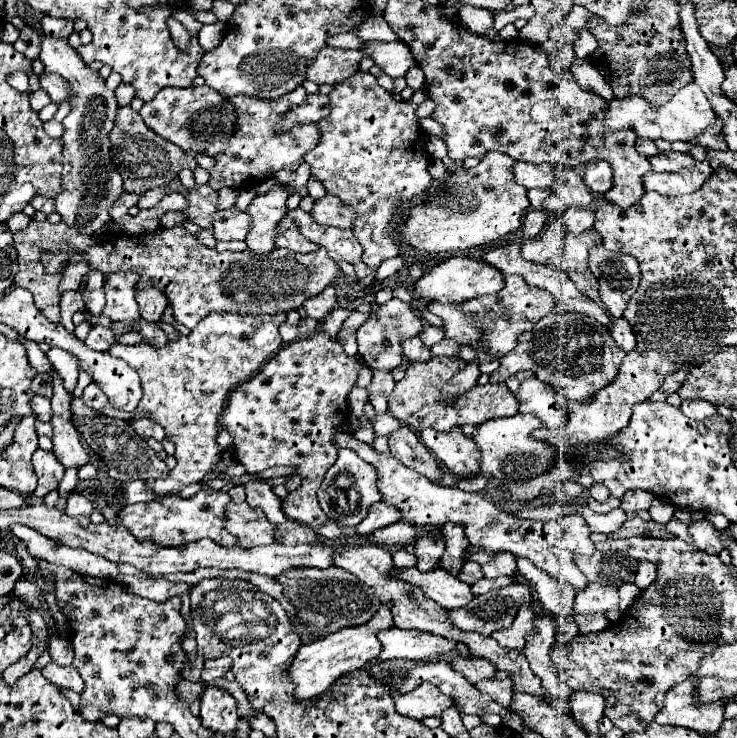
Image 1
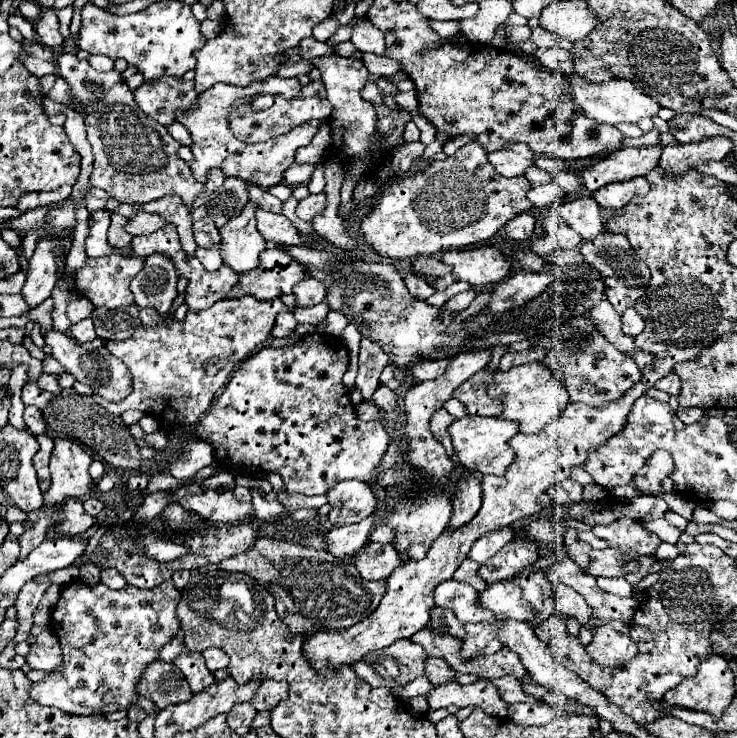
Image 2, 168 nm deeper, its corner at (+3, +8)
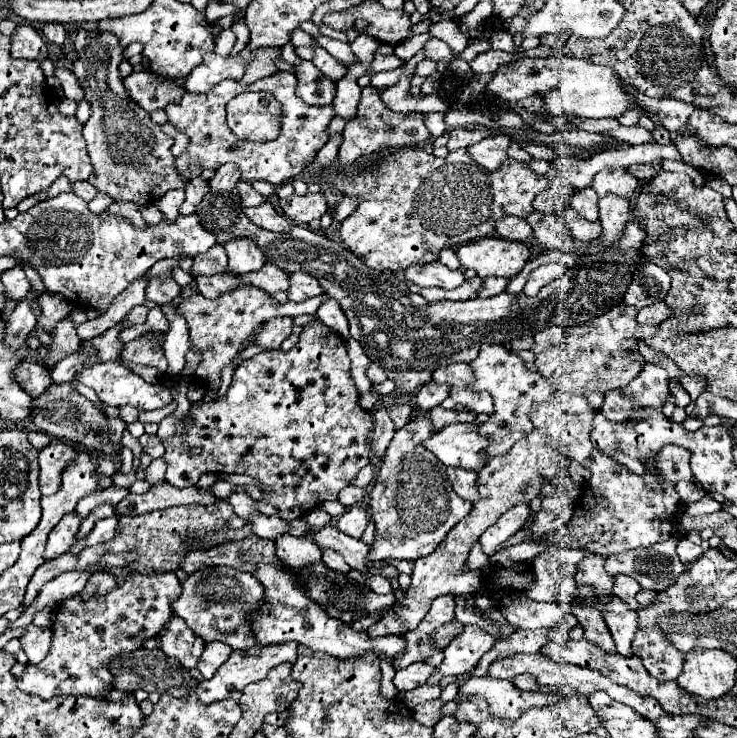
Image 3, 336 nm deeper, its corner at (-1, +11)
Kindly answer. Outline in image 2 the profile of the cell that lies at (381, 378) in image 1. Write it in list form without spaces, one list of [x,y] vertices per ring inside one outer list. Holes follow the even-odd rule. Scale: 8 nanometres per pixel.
[[[383,384],[377,388],[373,400],[375,400],[375,404],[377,404],[381,410],[385,410],[385,412],[393,412],[393,410],[397,408],[397,396],[395,396],[395,392],[389,390],[389,388],[383,386]]]

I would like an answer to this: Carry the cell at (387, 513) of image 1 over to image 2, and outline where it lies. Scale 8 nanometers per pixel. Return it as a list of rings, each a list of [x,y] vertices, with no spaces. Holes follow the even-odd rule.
[[[369,516],[357,524],[329,530],[325,534],[325,544],[329,544],[327,550],[333,556],[337,556],[339,560],[345,560],[345,556],[353,556],[359,548],[363,548],[367,544],[373,524],[375,524],[375,516]]]

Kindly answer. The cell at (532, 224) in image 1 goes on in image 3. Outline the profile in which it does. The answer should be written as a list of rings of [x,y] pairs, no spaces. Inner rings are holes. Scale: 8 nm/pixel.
[[[503,217],[501,221],[497,221],[495,231],[499,237],[509,241],[527,241],[533,235],[531,225],[521,217]]]

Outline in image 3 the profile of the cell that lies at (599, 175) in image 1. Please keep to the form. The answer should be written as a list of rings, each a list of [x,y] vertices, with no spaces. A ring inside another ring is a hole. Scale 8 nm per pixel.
[[[603,169],[593,177],[591,187],[597,191],[599,197],[603,197],[605,193],[631,197],[639,187],[639,179],[627,169]]]

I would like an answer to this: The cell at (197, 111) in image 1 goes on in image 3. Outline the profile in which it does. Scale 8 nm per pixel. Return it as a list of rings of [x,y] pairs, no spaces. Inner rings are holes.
[[[133,71],[125,77],[125,89],[129,97],[133,97],[149,113],[165,109],[169,103],[177,103],[185,95],[183,85],[169,79],[159,79],[151,71]]]

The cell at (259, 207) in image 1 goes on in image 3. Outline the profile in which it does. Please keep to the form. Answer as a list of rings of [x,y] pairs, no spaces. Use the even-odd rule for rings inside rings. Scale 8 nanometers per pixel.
[[[233,237],[223,247],[229,257],[229,273],[241,275],[249,271],[259,271],[265,263],[265,253],[249,237]]]

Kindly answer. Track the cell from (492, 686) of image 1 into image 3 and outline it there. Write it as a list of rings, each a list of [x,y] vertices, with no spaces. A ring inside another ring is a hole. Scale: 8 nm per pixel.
[[[521,673],[521,675],[515,675],[513,677],[513,685],[519,689],[519,691],[540,691],[541,685],[537,685],[535,677],[529,675],[529,673]]]

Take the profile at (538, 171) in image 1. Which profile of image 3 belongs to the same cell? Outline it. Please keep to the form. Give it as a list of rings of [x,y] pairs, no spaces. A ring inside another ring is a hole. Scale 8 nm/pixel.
[[[491,135],[467,149],[479,165],[483,165],[489,171],[497,171],[503,165],[503,161],[507,159],[507,149],[509,149],[511,141],[513,139],[509,135]]]

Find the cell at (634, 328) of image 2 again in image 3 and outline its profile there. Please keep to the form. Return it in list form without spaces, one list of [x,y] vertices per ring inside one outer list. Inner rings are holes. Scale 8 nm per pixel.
[[[657,303],[657,305],[649,305],[649,307],[643,307],[639,313],[637,313],[637,323],[639,325],[659,325],[663,319],[667,319],[671,315],[671,311],[663,305],[663,303]]]

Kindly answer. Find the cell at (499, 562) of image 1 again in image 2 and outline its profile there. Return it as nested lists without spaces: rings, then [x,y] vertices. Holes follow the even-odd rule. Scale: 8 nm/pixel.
[[[505,526],[505,528],[499,528],[499,530],[487,532],[485,536],[481,536],[481,538],[473,544],[469,556],[471,556],[475,562],[485,564],[491,556],[495,556],[495,554],[497,554],[507,542],[511,542],[513,538],[515,538],[513,526]]]

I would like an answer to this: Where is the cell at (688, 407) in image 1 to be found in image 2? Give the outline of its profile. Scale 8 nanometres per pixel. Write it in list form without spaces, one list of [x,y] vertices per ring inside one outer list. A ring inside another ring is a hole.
[[[679,408],[677,416],[683,424],[691,424],[691,422],[705,418],[705,410],[701,410],[701,408]]]

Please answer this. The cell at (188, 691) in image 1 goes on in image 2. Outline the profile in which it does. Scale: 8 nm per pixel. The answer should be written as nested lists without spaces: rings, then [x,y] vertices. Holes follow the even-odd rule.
[[[153,660],[153,664],[145,668],[141,680],[137,682],[137,692],[149,698],[157,708],[165,708],[169,704],[181,704],[193,696],[179,668],[173,662],[163,660]]]

